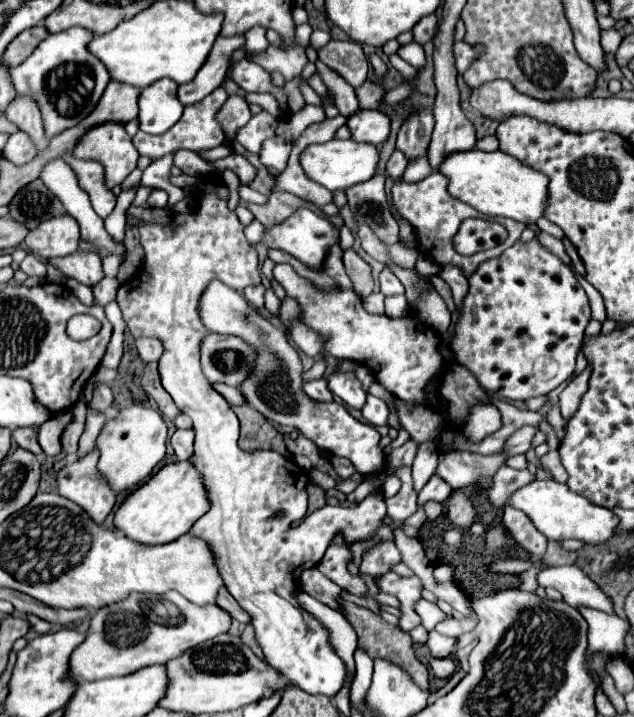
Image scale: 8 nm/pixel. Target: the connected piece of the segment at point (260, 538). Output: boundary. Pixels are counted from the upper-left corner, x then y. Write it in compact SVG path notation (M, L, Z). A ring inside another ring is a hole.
M198 190L192 200L194 204L198 204L198 208L188 214L174 214L170 226L158 226L158 224L145 223L133 218L127 220L127 226L137 227L140 230L140 244L146 252L146 258L144 258L142 274L136 280L120 286L118 306L134 338L146 336L146 338L162 340L164 354L158 366L162 386L172 396L180 412L188 414L194 424L196 442L194 442L194 454L190 456L190 462L204 480L210 508L202 518L198 518L198 522L194 522L188 534L208 542L226 590L250 616L250 624L256 630L256 640L264 650L266 662L272 668L276 668L288 682L300 686L308 694L326 694L332 698L346 680L344 662L328 644L328 630L308 612L298 608L292 592L300 588L298 574L320 562L336 532L344 534L346 544L370 538L374 530L380 526L380 520L387 514L386 502L384 502L384 496L380 494L368 494L354 508L328 506L310 516L310 526L292 528L294 520L306 518L308 472L296 464L292 464L290 468L286 458L280 458L280 454L272 450L248 454L238 448L238 418L230 408L230 402L212 388L208 378L204 378L204 372L200 366L200 342L208 334L208 328L200 322L198 304L204 290L208 288L208 282L212 280L220 280L238 292L242 292L246 286L260 284L262 274L258 268L258 252L246 240L244 224L238 220L236 212L232 212L228 208L228 202L222 200L214 190ZM278 510L286 514L282 518L274 518Z

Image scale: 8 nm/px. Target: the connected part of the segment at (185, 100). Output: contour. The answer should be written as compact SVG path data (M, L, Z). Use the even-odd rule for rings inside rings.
M218 36L208 60L198 70L196 78L188 84L178 86L178 100L182 102L182 106L196 104L202 98L206 98L214 88L218 88L226 76L232 52L242 46L244 46L244 36L234 36L234 38Z

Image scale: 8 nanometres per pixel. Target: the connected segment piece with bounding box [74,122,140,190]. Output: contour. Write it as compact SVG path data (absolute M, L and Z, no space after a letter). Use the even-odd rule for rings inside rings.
M104 122L86 132L76 148L74 158L96 160L104 166L104 184L112 190L136 168L138 152L122 122Z

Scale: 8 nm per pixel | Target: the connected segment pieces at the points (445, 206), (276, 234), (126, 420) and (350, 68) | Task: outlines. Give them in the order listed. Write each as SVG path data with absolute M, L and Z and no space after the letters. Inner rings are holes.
M434 172L428 178L424 178L420 182L414 182L414 184L404 182L404 180L396 180L394 186L392 186L392 200L396 202L400 214L404 214L404 218L408 218L408 222L414 226L416 238L418 238L418 250L422 254L430 256L436 264L456 264L456 266L462 268L462 272L466 276L470 276L478 268L480 262L484 262L488 258L496 258L506 248L510 248L520 238L520 232L526 226L520 224L520 222L516 222L516 220L510 220L510 218L494 218L494 222L500 222L508 230L506 242L502 242L494 250L484 250L484 252L476 252L472 256L462 256L462 254L458 254L454 250L452 238L454 238L454 234L458 232L458 228L460 228L460 224L464 220L468 220L468 218L482 218L482 214L476 212L476 210L472 210L472 206L464 206L464 202L456 202L454 198L450 198L446 186L448 186L448 180L440 172Z
M300 208L296 214L292 214L288 220L284 220L282 224L266 230L264 240L262 240L268 248L280 248L292 256L296 256L298 260L302 260L304 264L316 268L320 266L320 262L324 260L328 248L332 244L338 242L338 230L332 228L332 224L326 218L316 216L312 210L308 208Z
M142 404L120 410L104 424L100 436L96 438L96 446L100 450L98 470L108 478L114 492L140 486L144 480L148 480L154 466L166 454L166 424L156 410L150 410L152 408L146 408Z
M330 40L318 50L318 60L338 72L354 88L360 88L368 76L368 58L356 42Z

